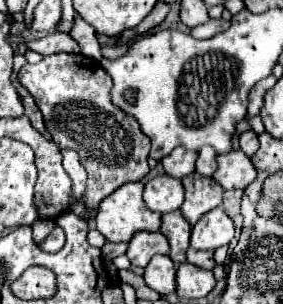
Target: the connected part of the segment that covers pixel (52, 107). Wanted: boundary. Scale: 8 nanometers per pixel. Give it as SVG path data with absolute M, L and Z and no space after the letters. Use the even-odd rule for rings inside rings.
M59 52L45 56L39 64L25 64L17 80L35 98L53 142L57 146L71 146L81 156L81 164L89 174L87 206L95 208L125 182L141 180L149 174L149 138L139 130L133 116L123 114L111 104L109 90L113 82L97 60L83 54ZM99 160L107 160L107 164Z

